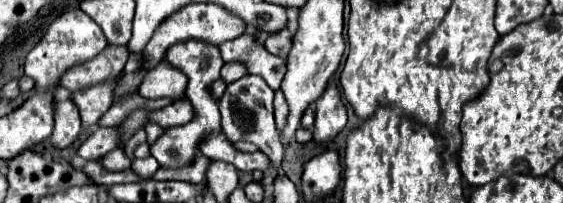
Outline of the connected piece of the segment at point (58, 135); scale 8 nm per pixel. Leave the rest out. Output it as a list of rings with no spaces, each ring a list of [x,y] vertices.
[[[72,99],[58,101],[56,103],[56,127],[50,137],[52,145],[58,149],[70,147],[78,139],[80,129],[82,129],[82,119],[80,119],[80,111],[76,103]]]

